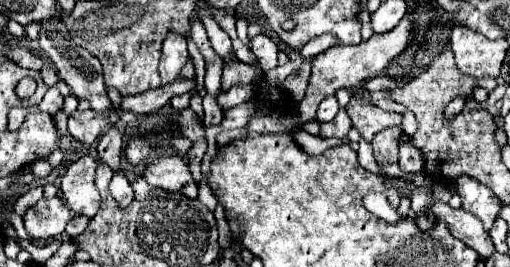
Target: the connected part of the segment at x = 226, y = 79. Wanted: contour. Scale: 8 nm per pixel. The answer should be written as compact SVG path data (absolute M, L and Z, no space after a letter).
M228 60L224 64L224 76L222 76L222 90L230 90L230 86L234 86L238 80L256 80L260 78L264 72L260 66L248 66L244 62L238 60Z

